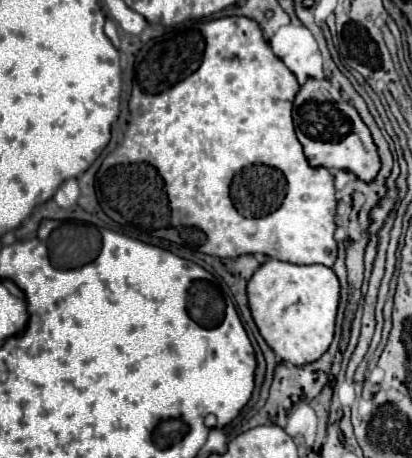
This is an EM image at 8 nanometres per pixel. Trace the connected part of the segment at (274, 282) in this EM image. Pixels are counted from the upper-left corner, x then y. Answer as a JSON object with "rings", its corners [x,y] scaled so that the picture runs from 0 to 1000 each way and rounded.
{"rings":[[[675,566],[636,574],[597,627],[612,697],[650,758],[709,797],[777,784],[806,749],[825,618],[791,579],[714,579]]]}

